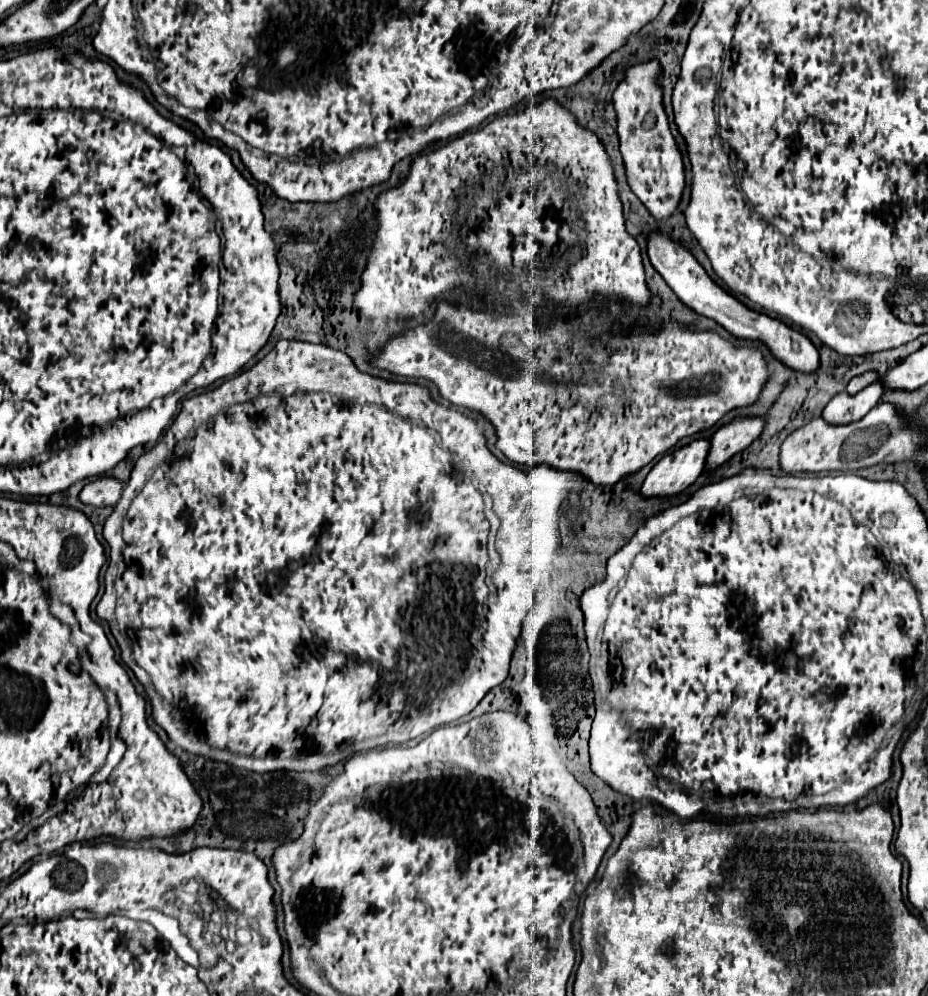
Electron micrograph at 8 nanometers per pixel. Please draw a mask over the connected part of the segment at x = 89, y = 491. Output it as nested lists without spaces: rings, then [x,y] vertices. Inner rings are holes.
[[[100,478],[86,484],[80,492],[80,502],[90,506],[114,506],[122,494],[124,484],[114,478]]]

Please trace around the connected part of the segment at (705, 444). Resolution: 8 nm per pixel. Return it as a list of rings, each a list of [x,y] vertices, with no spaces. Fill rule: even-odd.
[[[694,438],[690,444],[666,454],[646,476],[644,496],[672,496],[686,490],[706,468],[710,438]]]

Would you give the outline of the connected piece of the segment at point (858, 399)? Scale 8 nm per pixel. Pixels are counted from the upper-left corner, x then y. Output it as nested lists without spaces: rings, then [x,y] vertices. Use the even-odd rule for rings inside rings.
[[[882,380],[872,382],[870,386],[866,386],[864,390],[860,390],[854,396],[840,392],[826,404],[822,418],[832,424],[848,424],[848,422],[860,420],[880,402],[882,394],[884,394]]]

